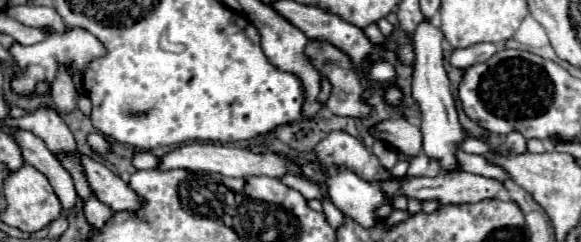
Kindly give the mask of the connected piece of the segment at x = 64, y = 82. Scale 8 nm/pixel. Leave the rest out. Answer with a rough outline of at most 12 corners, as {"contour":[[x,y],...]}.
{"contour":[[62,68],[52,82],[52,100],[58,112],[78,108],[78,92]]}

